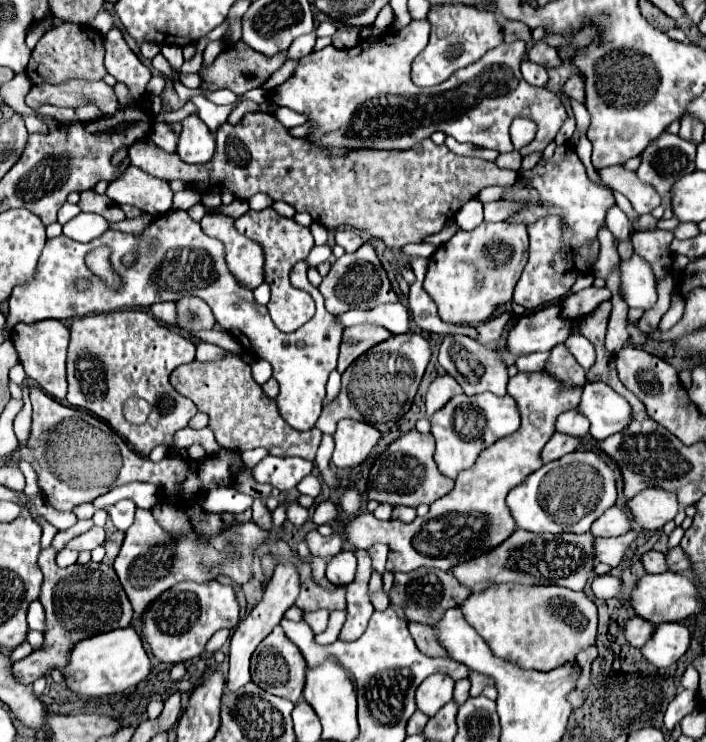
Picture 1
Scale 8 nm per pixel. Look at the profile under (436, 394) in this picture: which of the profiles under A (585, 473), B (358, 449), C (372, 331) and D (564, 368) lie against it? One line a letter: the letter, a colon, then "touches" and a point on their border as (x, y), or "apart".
A: apart
B: apart
C: apart
D: apart

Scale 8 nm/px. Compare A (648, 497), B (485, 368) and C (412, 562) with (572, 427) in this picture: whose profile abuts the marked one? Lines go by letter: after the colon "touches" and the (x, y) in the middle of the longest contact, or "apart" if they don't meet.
A: apart
B: apart
C: touches (559, 415)

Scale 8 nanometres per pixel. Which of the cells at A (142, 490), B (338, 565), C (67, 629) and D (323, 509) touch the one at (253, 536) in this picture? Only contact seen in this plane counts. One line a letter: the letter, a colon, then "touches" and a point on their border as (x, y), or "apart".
A: touches (143, 508)
B: apart
C: touches (125, 592)
D: apart

